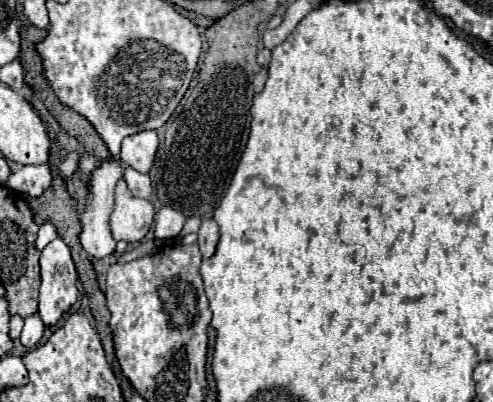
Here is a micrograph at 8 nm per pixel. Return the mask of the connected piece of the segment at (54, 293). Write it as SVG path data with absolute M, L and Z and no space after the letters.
M63 239L41 251L41 279L39 317L45 327L53 327L77 301L77 271Z

